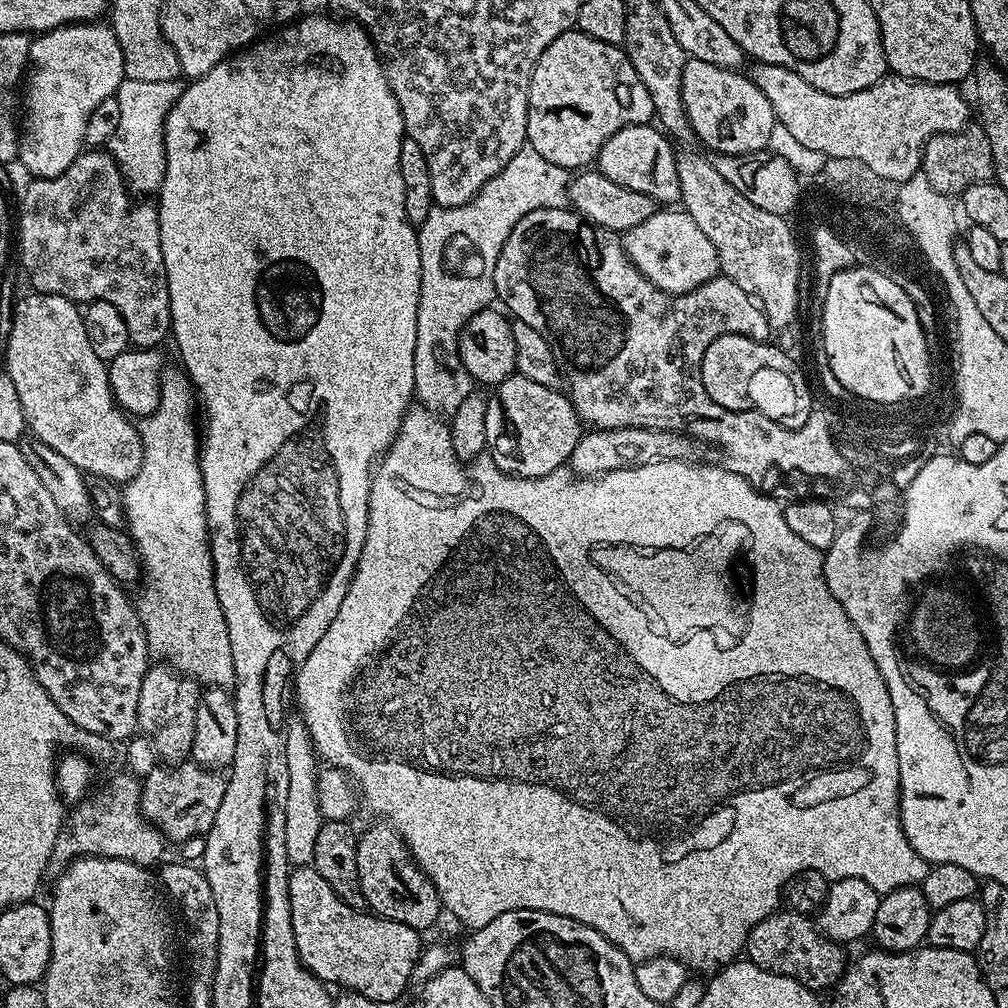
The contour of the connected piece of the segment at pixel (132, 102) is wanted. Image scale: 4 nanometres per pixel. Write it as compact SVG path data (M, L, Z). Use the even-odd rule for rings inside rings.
M125 79L118 86L115 97L122 115L114 138L106 145L114 157L125 183L133 193L152 192L159 189L164 181L166 154L164 153L164 123L174 101L184 93L185 85L179 79L162 82L140 82Z

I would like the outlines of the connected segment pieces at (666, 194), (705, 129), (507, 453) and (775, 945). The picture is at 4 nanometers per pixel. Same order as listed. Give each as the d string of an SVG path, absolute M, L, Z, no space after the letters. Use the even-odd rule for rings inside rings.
M651 123L631 124L618 130L618 134L614 134L604 143L598 157L598 170L606 178L610 178L610 182L618 182L618 186L626 186L630 190L638 190L638 194L646 194L650 198L654 198L657 205L672 206L680 199L676 154L677 149L674 147L673 141L659 127L653 126Z
M685 59L682 70L682 102L688 115L690 126L696 132L697 141L709 148L712 154L746 154L763 152L768 147L770 130L777 124L774 110L766 95L749 79L743 71L710 66L710 62Z
M513 374L495 385L493 392L496 393L487 397L486 438L490 459L496 463L498 470L511 476L545 476L571 461L574 446L578 446L582 435L582 417L563 391L547 388L530 378Z
M777 910L762 918L750 930L746 945L747 959L753 964L794 978L813 990L831 989L840 983L845 975L844 951L835 940L826 939L805 913L787 910Z

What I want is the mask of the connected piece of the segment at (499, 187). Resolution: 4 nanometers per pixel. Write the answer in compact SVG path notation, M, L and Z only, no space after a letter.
M525 146L470 202L453 208L433 206L426 222L419 225L420 305L414 386L415 399L423 407L437 414L451 414L474 392L473 378L460 357L460 332L470 317L493 303L494 266L510 230L534 210L565 207L569 183L569 169L546 162L538 150Z

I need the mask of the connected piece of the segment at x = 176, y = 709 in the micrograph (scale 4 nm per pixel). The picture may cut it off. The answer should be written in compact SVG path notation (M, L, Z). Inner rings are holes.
M171 666L149 667L142 678L142 690L138 690L138 728L143 735L151 738L156 747L157 757L164 762L180 762L191 753L194 742L194 714L198 714L201 685L195 679L183 675Z

